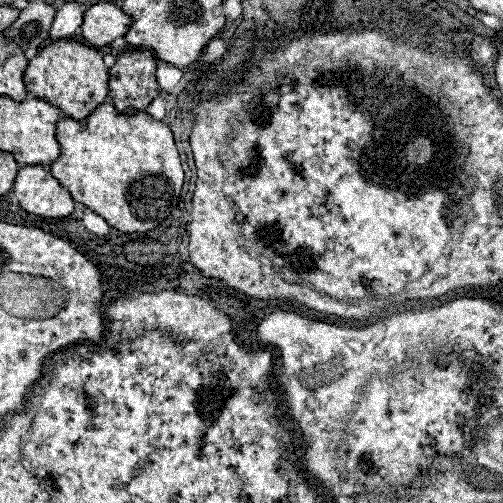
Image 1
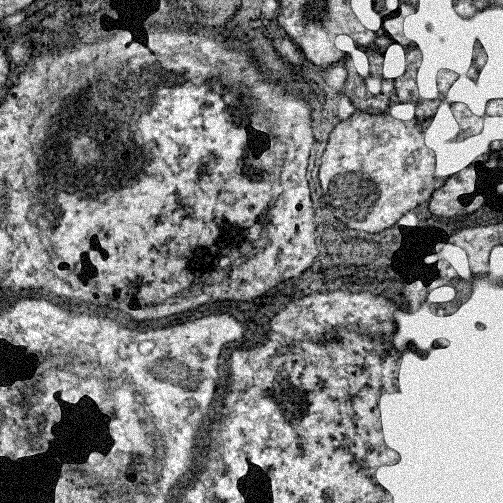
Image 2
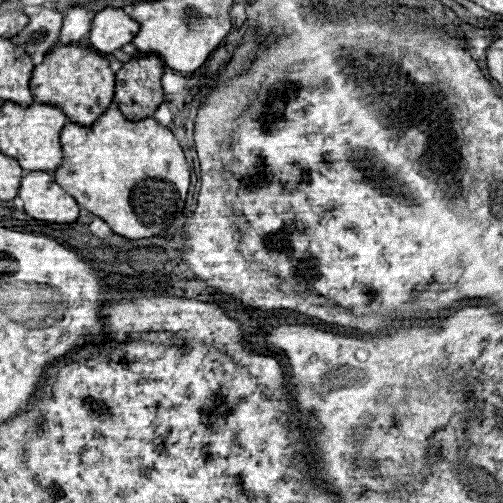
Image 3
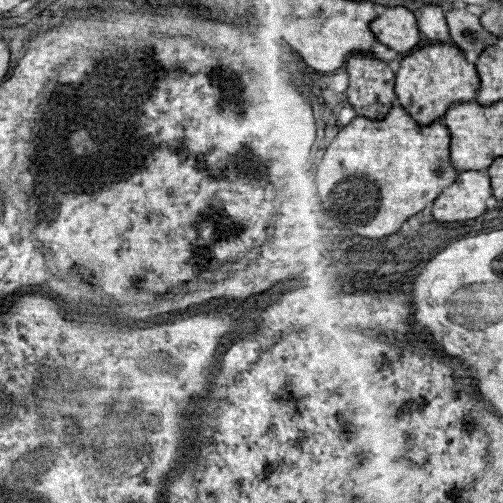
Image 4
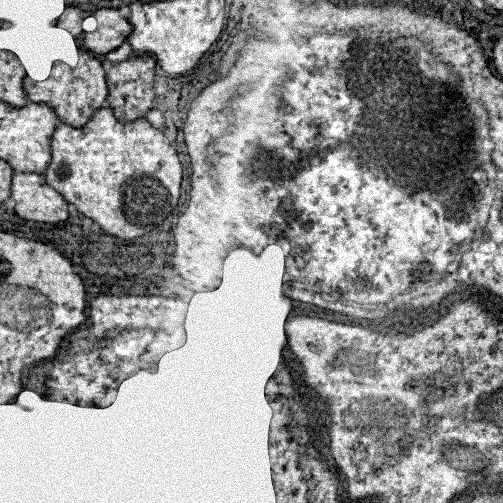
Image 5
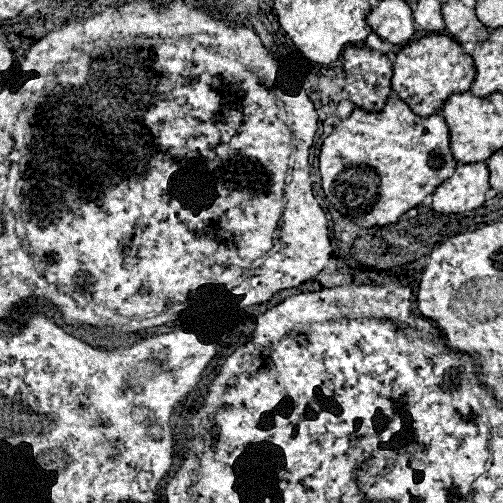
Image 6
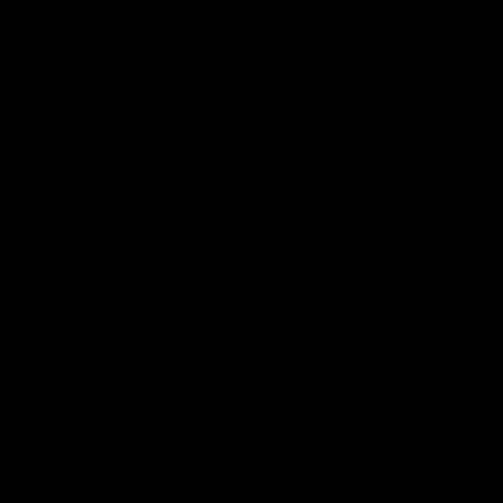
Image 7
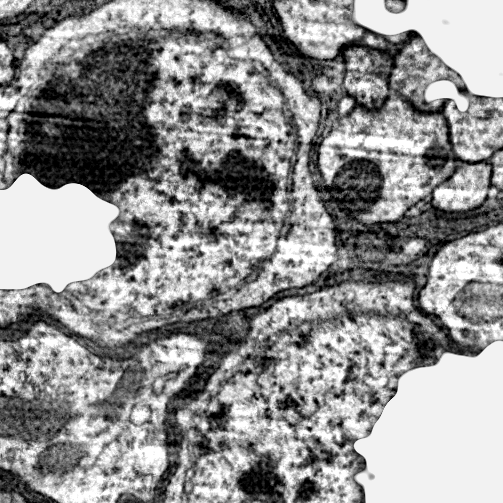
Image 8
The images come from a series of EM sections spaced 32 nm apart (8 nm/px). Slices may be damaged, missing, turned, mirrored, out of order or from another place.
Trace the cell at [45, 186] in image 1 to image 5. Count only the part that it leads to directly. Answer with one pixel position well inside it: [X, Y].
[36, 200]

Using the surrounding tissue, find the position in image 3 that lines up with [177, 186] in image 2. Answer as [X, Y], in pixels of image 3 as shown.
[331, 193]

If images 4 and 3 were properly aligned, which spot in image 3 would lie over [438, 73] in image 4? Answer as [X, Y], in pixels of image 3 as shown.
[72, 73]

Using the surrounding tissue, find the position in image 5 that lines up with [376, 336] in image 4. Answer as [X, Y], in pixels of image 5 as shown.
[125, 338]

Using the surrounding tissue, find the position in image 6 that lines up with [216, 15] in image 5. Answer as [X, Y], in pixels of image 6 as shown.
[283, 6]

